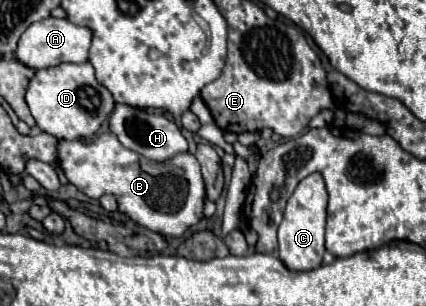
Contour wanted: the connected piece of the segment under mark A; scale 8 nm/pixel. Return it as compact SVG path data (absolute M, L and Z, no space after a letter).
M48 17L48 19L42 19L38 23L32 23L22 33L22 37L18 41L16 57L18 57L18 61L22 61L24 65L28 65L32 69L44 69L44 67L52 67L52 65L58 65L64 61L84 63L84 61L88 61L90 41L92 41L92 31L88 27L74 25L68 19Z

